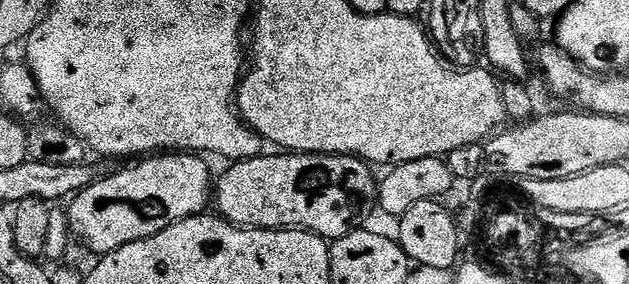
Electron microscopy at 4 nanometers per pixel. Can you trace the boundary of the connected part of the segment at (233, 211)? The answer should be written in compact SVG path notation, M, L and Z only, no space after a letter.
M274 152L278 154L267 153L265 156L257 158L245 158L243 162L233 163L229 168L230 171L223 176L222 179L217 179L216 189L212 194L212 202L216 207L218 205L217 213L226 221L231 222L234 226L241 226L243 228L257 228L260 230L307 230L310 234L319 234L321 238L333 240L335 238L342 238L346 234L359 229L363 225L362 222L370 213L375 213L378 205L378 183L379 179L374 178L374 174L369 165L363 159L353 154L299 154L297 152Z

